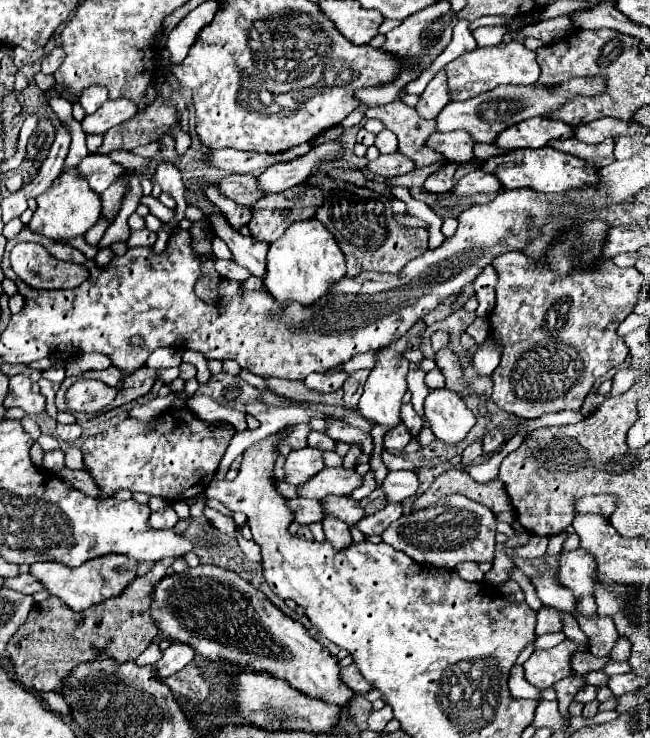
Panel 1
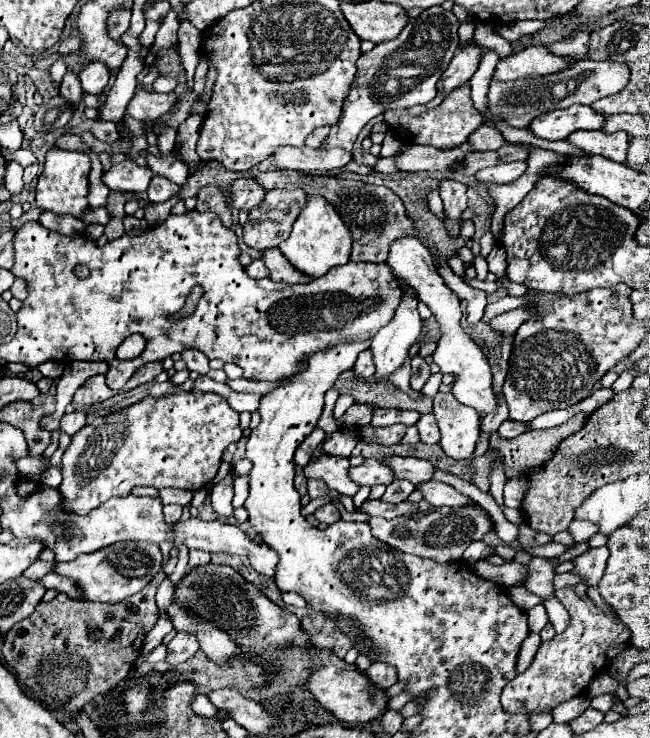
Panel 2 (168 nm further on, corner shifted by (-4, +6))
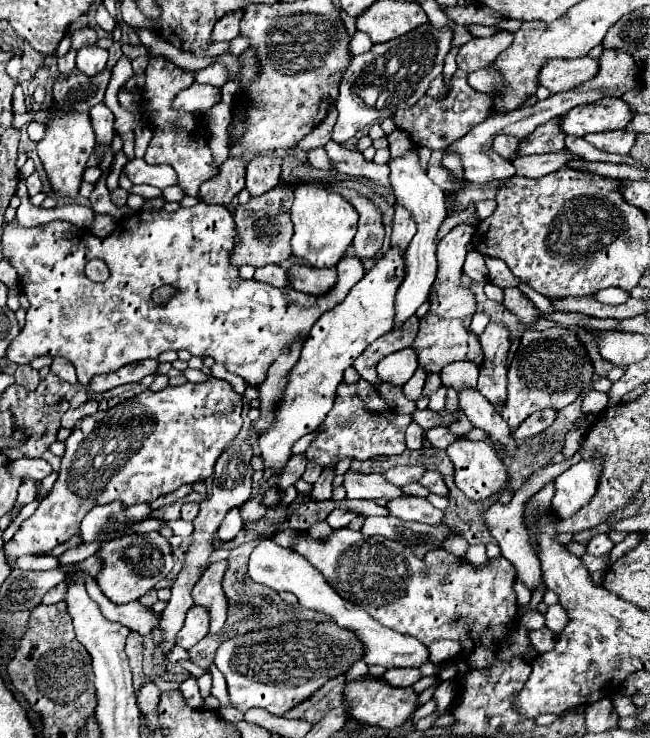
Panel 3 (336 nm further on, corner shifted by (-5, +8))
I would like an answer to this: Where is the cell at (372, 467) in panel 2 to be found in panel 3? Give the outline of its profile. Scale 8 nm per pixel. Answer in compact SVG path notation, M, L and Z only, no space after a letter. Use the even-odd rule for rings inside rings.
M397 466L397 468L383 472L383 476L397 486L405 486L405 484L417 482L421 474L425 474L425 470L427 470L425 466Z

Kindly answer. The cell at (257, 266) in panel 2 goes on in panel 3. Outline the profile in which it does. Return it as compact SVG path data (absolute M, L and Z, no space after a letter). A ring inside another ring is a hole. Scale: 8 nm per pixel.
M265 266L255 270L255 280L271 286L289 288L289 270L285 266Z

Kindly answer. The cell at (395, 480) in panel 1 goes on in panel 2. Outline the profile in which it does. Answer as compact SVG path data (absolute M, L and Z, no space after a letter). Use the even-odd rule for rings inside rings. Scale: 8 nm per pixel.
M428 480L428 484L420 484L420 492L424 494L424 498L432 504L432 506L462 506L466 504L470 498L462 496L460 492L456 492L452 486L438 482L438 480Z

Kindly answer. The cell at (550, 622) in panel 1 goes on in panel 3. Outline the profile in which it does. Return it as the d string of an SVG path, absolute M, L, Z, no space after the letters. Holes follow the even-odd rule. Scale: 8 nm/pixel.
M541 628L541 630L533 630L529 634L531 638L531 644L535 648L537 654L541 652L549 652L553 646L555 646L555 634L549 630L549 628Z

